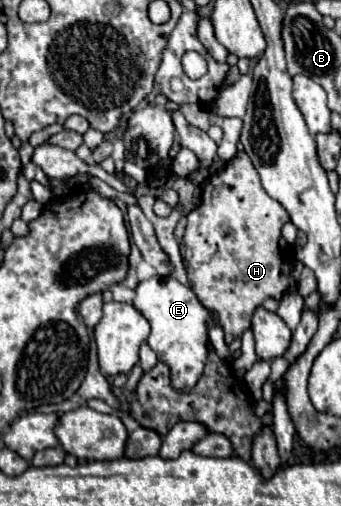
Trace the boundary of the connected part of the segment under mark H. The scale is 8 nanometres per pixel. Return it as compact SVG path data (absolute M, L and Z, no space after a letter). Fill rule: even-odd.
M238 152L226 162L222 170L206 180L206 186L200 194L200 204L192 212L188 212L186 220L188 226L180 242L180 254L190 286L196 292L198 300L218 316L226 344L230 344L234 338L240 338L246 328L250 328L250 318L254 310L266 298L280 300L288 290L288 276L294 262L294 252L290 244L284 244L280 230L286 222L290 222L290 216L278 200L270 198L264 192L258 172L252 166L248 154Z

